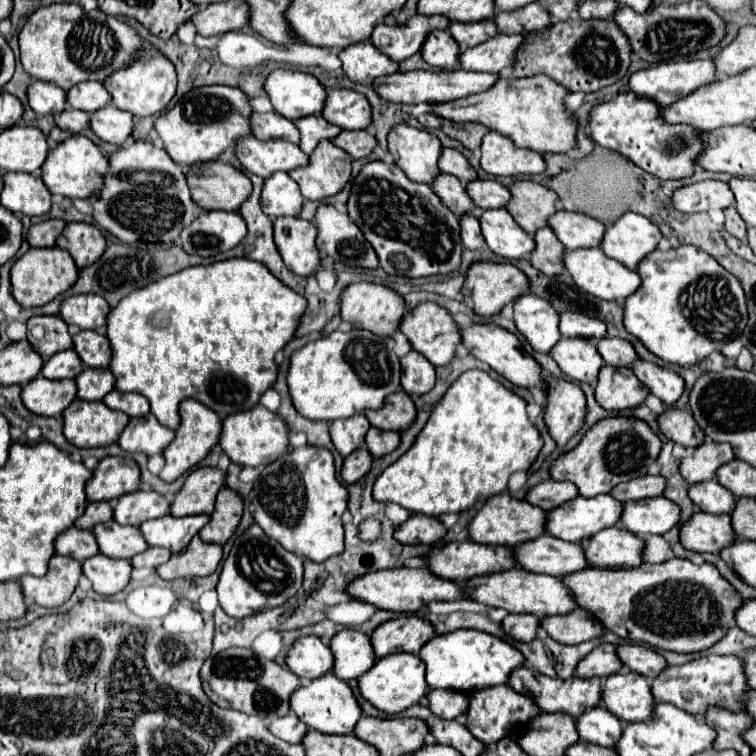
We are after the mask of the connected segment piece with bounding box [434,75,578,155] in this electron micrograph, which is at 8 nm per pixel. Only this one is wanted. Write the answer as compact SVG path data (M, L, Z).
M534 75L528 79L504 77L498 81L500 83L496 83L490 91L484 91L480 95L470 95L452 103L440 103L434 107L434 113L444 115L446 119L452 119L456 123L482 123L486 127L492 127L492 131L510 137L516 147L526 147L542 155L570 153L572 149L576 149L578 121L572 113L566 111L564 99L570 93L566 87L544 75Z

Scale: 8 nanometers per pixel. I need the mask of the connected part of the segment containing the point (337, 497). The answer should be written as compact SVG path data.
M304 445L262 467L260 477L254 481L252 505L254 521L286 551L308 557L316 563L344 551L344 529L340 517L348 505L348 491L336 479L334 459L328 449Z

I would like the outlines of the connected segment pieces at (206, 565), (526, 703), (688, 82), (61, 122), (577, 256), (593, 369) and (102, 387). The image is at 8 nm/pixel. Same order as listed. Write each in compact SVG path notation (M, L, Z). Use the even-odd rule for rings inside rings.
M198 537L188 543L188 547L180 553L174 553L168 563L160 565L156 571L162 579L178 579L178 577L206 577L214 573L222 559L222 545L204 543Z
M494 685L494 687L478 689L478 691L472 691L468 697L470 701L468 701L468 711L466 711L466 721L468 721L466 727L484 745L492 745L500 741L510 729L514 729L516 725L526 725L532 717L540 713L534 701L516 693L508 685Z
M698 59L698 61L668 61L668 63L660 63L656 67L650 69L642 69L636 71L630 77L630 89L640 95L640 97L648 97L654 99L660 105L672 105L676 103L676 99L682 99L684 95L690 95L692 91L706 87L708 83L714 83L714 79L718 79L716 75L716 67L712 59Z
M66 107L60 115L54 117L54 123L56 123L56 127L60 127L62 131L68 131L70 135L76 135L76 133L80 133L84 127L88 127L88 119L90 119L90 117L88 117L84 111Z
M598 247L564 251L564 267L582 291L588 291L590 295L596 295L606 301L624 301L640 285L640 277L634 271L628 271L628 267L624 267L622 263L618 263L614 259L608 259L602 253L602 249L598 249Z
M562 337L550 351L562 373L574 381L596 385L602 357L590 339L566 339Z
M84 367L78 379L78 397L84 401L102 401L108 391L114 389L114 377L110 369L92 369Z

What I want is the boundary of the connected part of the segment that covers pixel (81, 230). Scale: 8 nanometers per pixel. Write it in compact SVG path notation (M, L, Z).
M66 223L56 245L66 249L76 261L76 265L82 269L100 259L106 249L106 239L96 225Z

